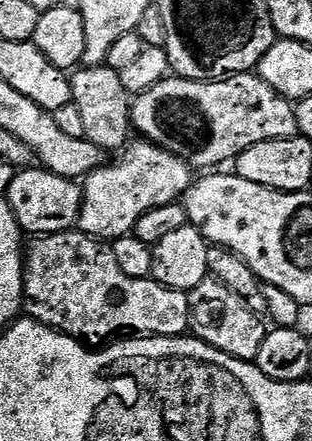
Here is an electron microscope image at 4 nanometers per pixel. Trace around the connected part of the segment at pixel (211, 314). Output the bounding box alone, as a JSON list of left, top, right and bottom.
[189,275,269,362]

